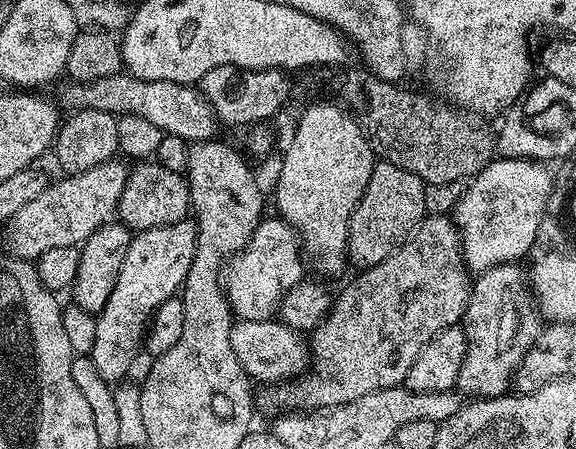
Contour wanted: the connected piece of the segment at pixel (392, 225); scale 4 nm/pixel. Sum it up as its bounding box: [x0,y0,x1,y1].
[348,161,426,268]

